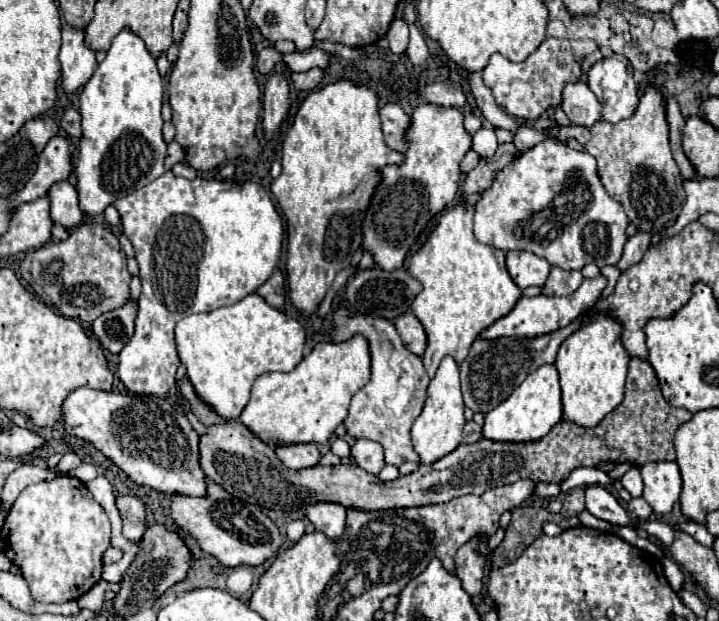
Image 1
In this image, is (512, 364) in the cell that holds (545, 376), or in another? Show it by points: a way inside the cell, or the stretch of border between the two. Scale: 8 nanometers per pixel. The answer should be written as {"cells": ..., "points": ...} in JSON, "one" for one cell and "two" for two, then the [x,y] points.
{"cells":"two","points":[[485,414],[508,399],[513,390],[519,387],[529,374],[537,371],[540,367],[555,364]]}

